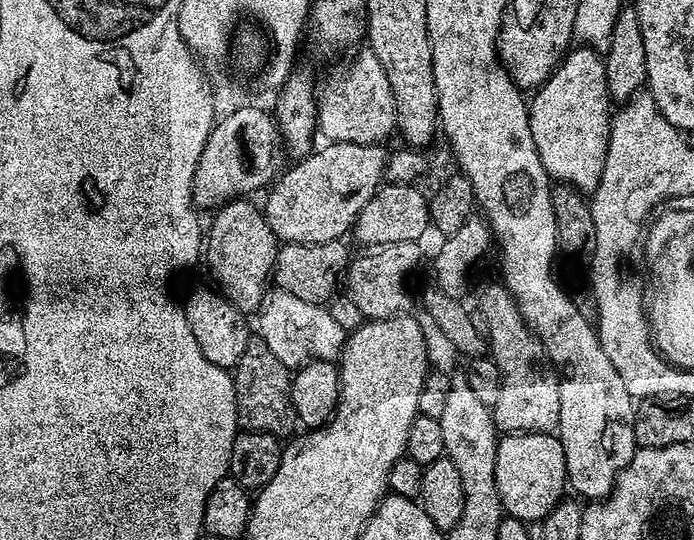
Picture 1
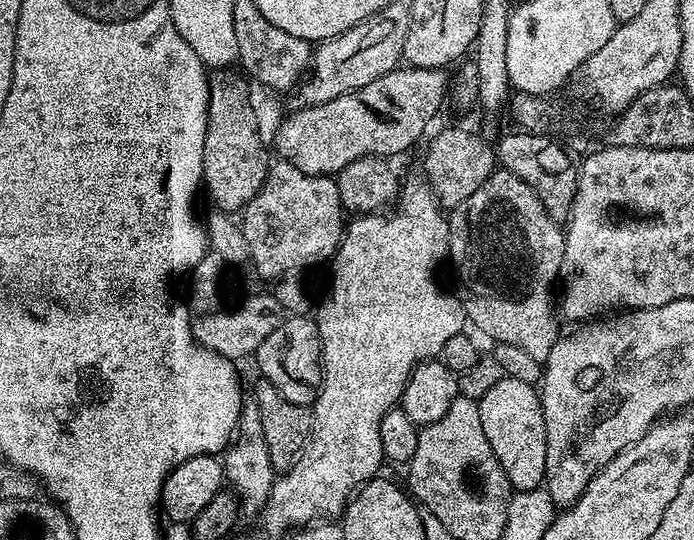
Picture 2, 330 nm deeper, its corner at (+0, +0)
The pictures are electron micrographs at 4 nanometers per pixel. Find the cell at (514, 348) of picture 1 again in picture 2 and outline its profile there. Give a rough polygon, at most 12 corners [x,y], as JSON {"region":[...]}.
{"region":[[494,170],[451,209],[467,323],[544,361],[564,228]]}

